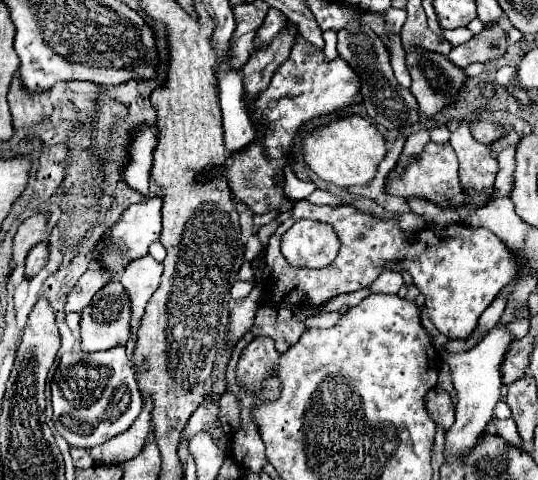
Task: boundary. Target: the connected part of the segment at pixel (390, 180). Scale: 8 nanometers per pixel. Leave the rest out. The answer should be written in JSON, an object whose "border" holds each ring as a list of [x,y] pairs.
{"border":[[[429,141],[425,145],[421,155],[417,155],[405,167],[405,171],[401,171],[401,173],[397,173],[395,169],[389,171],[389,175],[385,179],[385,193],[399,195],[405,199],[407,197],[425,199],[425,201],[429,201],[437,207],[443,207],[443,209],[455,209],[459,205],[471,203],[471,197],[459,183],[459,161],[455,157],[453,147],[449,143],[433,143],[433,141]]]}

